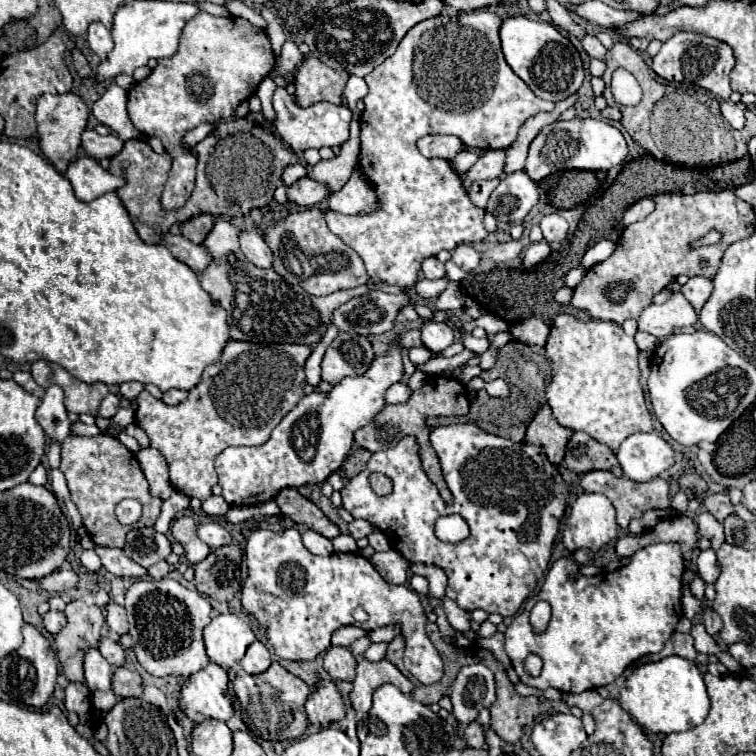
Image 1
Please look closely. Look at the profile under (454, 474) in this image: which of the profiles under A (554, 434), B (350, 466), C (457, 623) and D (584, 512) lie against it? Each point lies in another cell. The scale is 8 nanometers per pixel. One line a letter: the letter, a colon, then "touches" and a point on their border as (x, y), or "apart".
A: touches (543, 451)
B: touches (363, 468)
C: touches (457, 604)
D: touches (564, 517)

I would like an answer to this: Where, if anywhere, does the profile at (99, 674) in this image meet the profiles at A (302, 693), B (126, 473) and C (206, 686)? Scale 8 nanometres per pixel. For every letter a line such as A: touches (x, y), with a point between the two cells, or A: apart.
A: apart
B: apart
C: apart

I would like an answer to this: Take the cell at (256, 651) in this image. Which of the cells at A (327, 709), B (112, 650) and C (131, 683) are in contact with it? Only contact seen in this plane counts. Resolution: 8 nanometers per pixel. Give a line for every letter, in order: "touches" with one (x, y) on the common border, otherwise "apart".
A: apart
B: apart
C: apart

